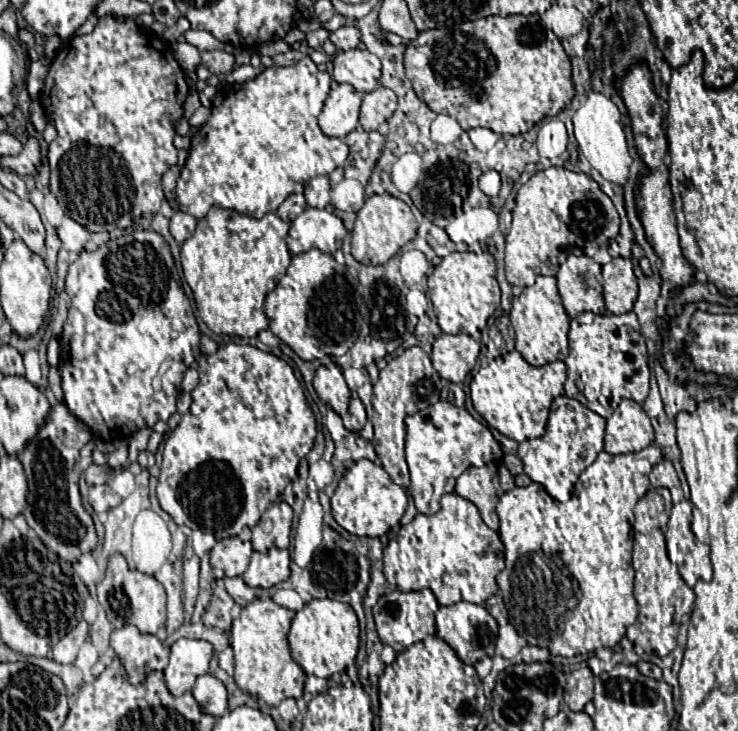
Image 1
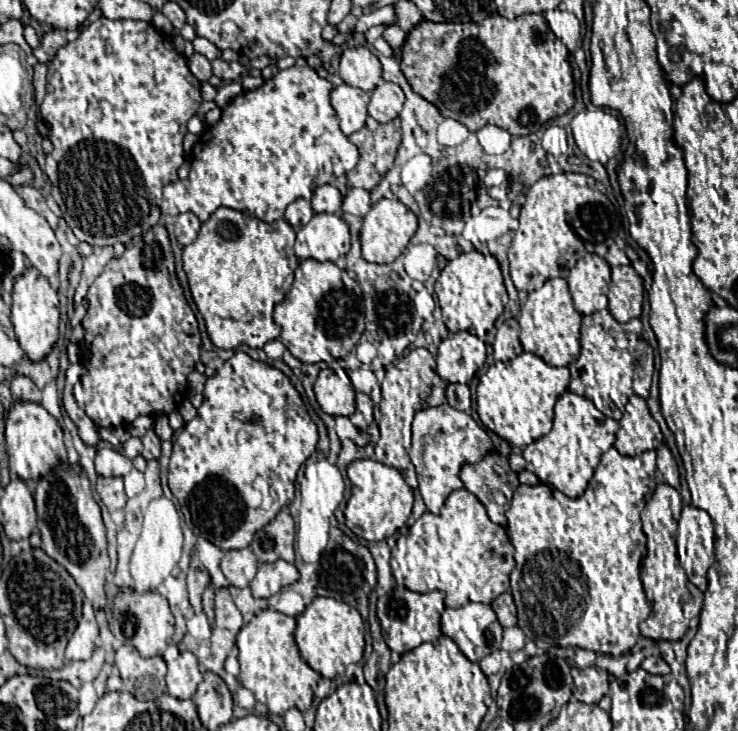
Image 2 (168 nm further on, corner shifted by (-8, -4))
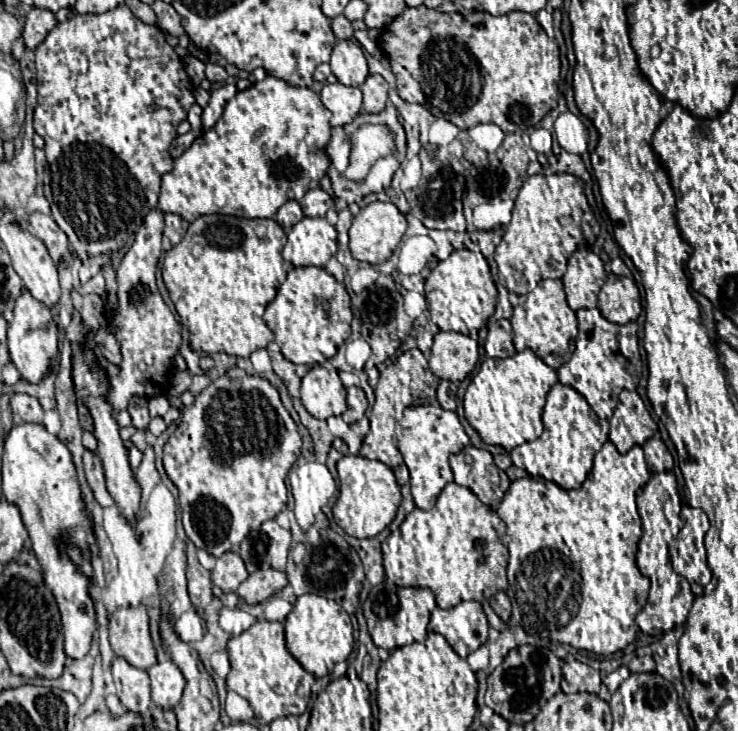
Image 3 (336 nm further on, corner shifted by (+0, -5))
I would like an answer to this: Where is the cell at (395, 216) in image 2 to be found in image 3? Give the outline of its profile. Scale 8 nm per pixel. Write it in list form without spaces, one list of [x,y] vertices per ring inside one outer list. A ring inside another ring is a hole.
[[[381,201],[369,203],[367,207],[363,207],[359,211],[359,215],[353,219],[353,225],[349,229],[351,255],[357,261],[365,261],[371,265],[385,263],[393,255],[393,251],[397,249],[405,231],[407,231],[407,219],[393,203],[381,203]]]

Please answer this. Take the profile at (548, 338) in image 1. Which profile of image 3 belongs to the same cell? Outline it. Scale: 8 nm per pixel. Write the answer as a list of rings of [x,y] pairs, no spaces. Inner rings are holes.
[[[545,279],[541,281],[531,293],[519,297],[519,305],[513,309],[511,317],[513,325],[513,345],[517,351],[525,347],[535,351],[549,367],[559,369],[567,363],[575,351],[575,337],[577,337],[577,317],[575,311],[565,301],[565,291],[561,279]]]

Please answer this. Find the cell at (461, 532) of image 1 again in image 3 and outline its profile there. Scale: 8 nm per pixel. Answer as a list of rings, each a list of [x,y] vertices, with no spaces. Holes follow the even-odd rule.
[[[449,483],[437,498],[431,511],[413,509],[398,530],[391,532],[383,543],[383,567],[387,579],[401,587],[429,587],[435,593],[437,605],[447,609],[461,601],[487,601],[495,593],[507,589],[507,559],[505,525],[495,511],[485,507],[467,487]]]

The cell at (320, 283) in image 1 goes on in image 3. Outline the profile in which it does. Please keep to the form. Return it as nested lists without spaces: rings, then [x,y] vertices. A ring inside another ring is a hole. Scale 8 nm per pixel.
[[[323,267],[291,269],[263,315],[267,327],[275,333],[275,343],[281,347],[281,353],[295,365],[311,365],[331,359],[349,339],[351,319],[351,299],[345,285]]]

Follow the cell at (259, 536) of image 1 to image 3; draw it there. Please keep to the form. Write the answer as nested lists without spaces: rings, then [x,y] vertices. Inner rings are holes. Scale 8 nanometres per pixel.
[[[269,519],[261,525],[261,533],[265,533],[269,537],[269,545],[267,545],[267,559],[269,565],[273,569],[285,571],[285,563],[287,563],[287,553],[289,553],[289,543],[291,543],[291,533],[289,529],[279,527],[279,523],[275,519]]]

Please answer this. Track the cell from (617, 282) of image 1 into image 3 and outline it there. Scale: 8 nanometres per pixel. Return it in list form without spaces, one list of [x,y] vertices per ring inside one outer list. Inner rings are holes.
[[[611,273],[601,287],[597,307],[611,323],[625,325],[635,321],[641,313],[641,295],[635,281]]]

